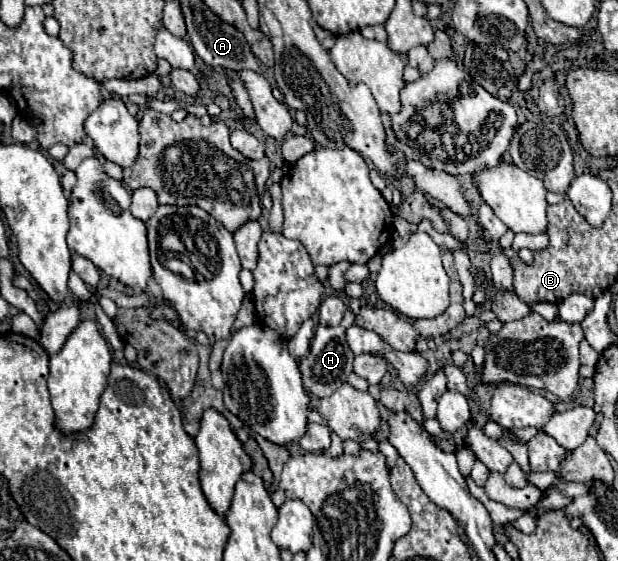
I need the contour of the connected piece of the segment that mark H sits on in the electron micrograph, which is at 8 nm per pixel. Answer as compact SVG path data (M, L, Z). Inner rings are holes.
M343 317L343 323L339 323L337 327L323 327L319 325L313 341L311 341L311 349L309 355L305 355L299 361L299 369L303 375L303 385L307 389L307 393L315 395L315 397L327 397L331 393L335 393L335 387L341 387L343 383L347 383L347 377L353 371L353 351L349 349L345 331L347 327L351 327L355 321L355 317Z

